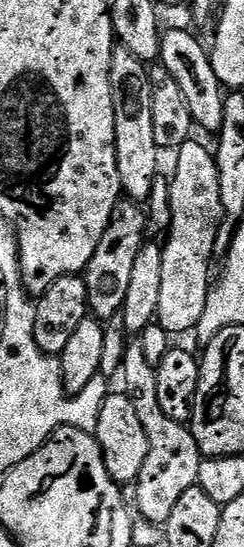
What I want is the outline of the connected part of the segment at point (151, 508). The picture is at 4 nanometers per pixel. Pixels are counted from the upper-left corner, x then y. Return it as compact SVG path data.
M135 340L131 347L123 354L123 366L121 362L121 378L127 381L126 393L130 394L135 402L137 416L141 416L141 424L145 424L145 436L149 436L149 456L145 456L145 468L141 468L138 482L134 483L135 502L139 505L138 517L149 520L153 523L166 524L169 516L173 512L173 507L177 505L177 500L181 500L181 492L189 492L189 488L197 485L201 464L204 455L199 451L199 445L195 437L191 435L190 429L184 423L177 420L169 420L165 408L161 408L161 400L157 400L157 376L156 367L149 364L145 358L145 348L142 341Z

